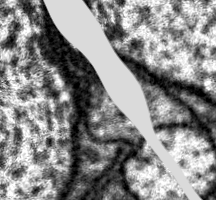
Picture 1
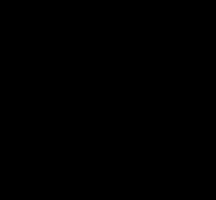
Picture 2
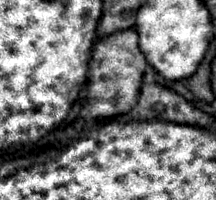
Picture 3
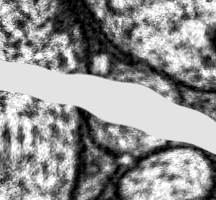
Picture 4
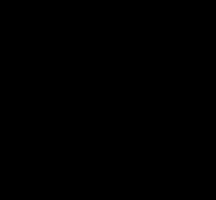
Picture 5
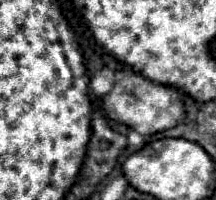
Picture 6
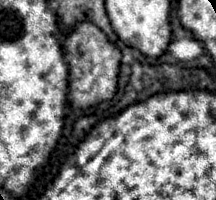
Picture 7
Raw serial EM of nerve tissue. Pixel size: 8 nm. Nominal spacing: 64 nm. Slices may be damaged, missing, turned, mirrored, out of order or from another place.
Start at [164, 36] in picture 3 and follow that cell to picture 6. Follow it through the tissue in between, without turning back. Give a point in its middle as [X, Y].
[180, 172]

